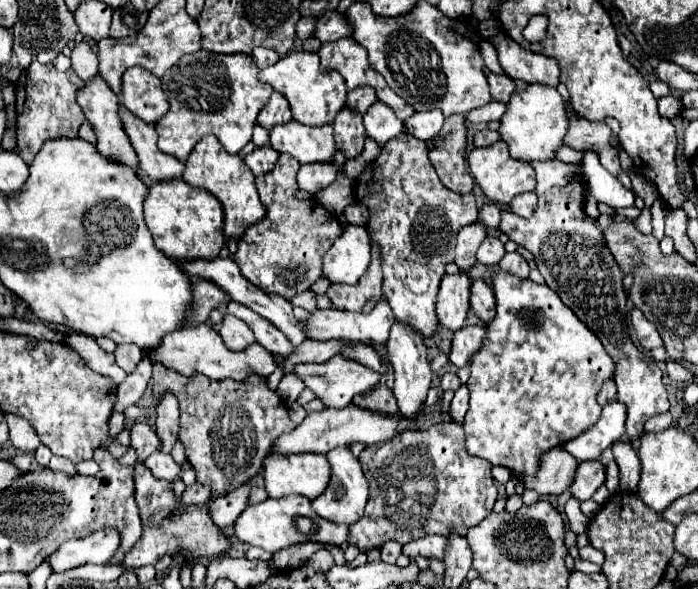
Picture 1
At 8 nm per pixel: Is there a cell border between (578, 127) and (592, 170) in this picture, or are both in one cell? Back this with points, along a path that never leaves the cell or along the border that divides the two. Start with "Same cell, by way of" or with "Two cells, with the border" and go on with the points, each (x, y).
Two cells, with the border (584, 153), (587, 150), (596, 151), (598, 155), (600, 155), (600, 163), (610, 172), (610, 175), (613, 175), (615, 176), (615, 178), (619, 179)

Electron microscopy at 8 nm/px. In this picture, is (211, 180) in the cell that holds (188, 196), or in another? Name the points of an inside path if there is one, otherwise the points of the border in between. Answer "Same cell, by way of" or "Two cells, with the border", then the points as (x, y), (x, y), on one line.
Two cells, with the border (182, 177), (186, 183), (195, 188), (202, 188), (207, 192), (211, 192), (219, 200), (223, 207), (223, 236), (226, 241)

